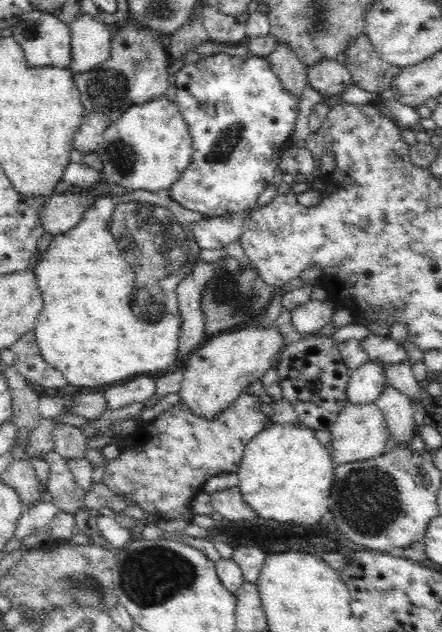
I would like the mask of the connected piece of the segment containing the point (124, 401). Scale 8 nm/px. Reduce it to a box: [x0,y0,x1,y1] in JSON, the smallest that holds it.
[105,376,155,409]

